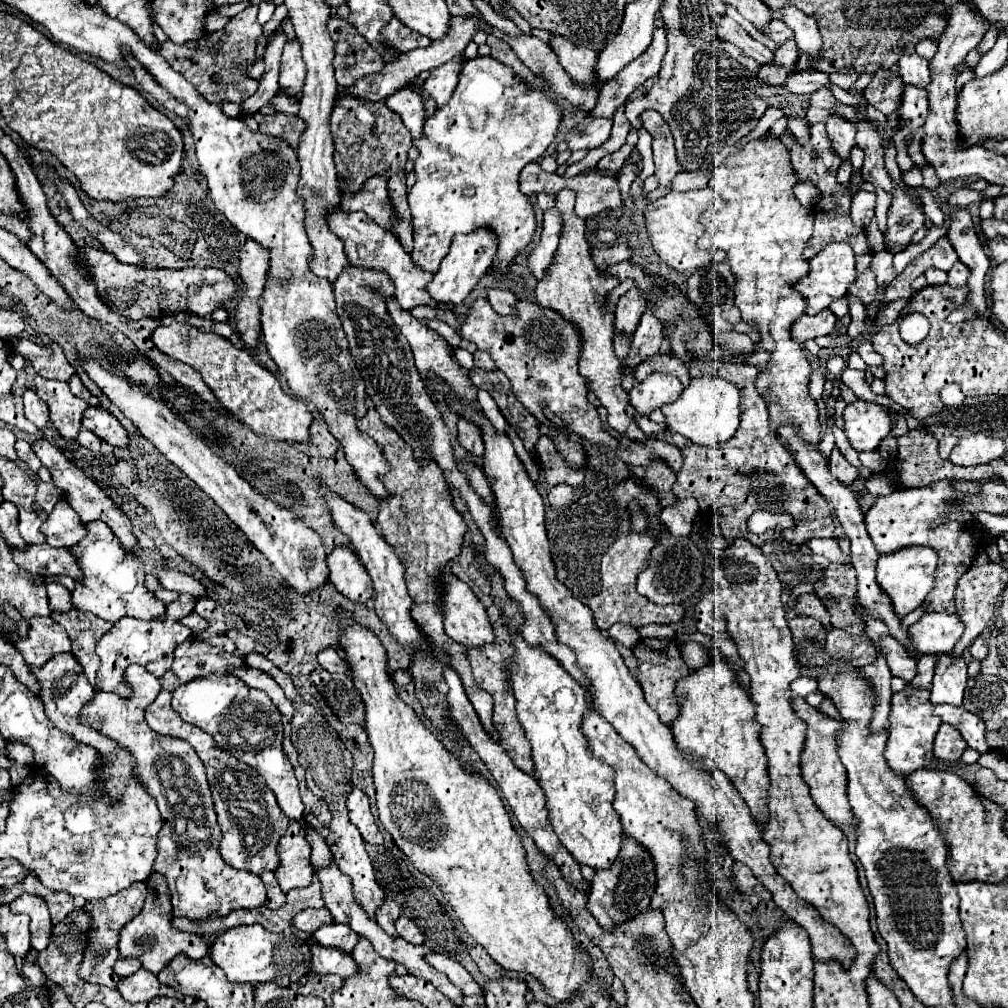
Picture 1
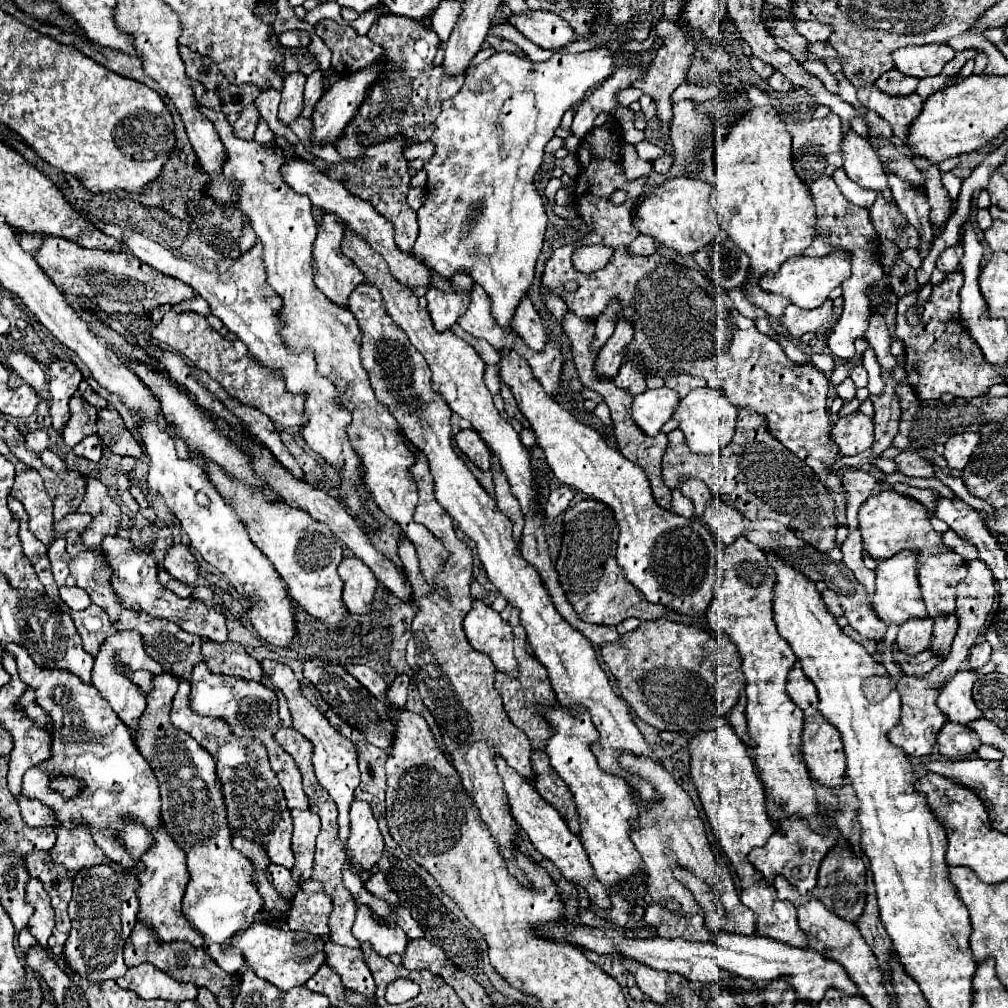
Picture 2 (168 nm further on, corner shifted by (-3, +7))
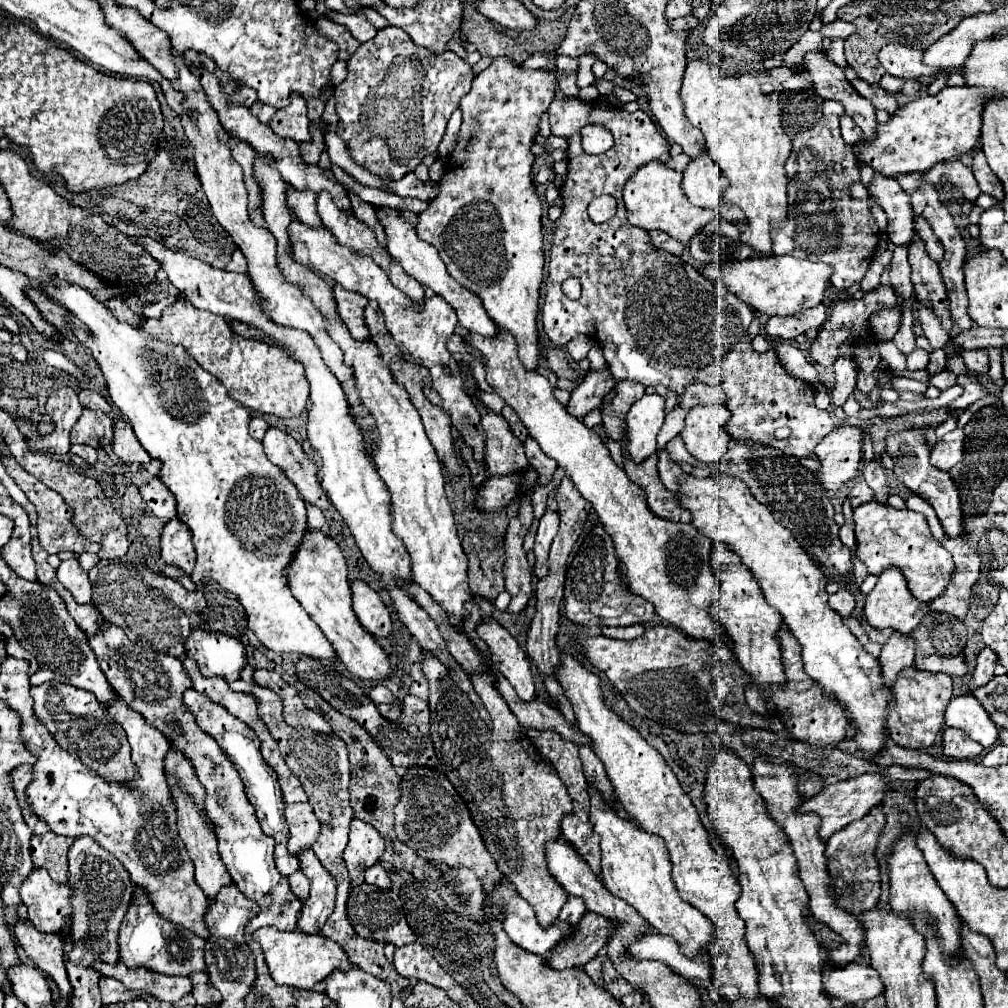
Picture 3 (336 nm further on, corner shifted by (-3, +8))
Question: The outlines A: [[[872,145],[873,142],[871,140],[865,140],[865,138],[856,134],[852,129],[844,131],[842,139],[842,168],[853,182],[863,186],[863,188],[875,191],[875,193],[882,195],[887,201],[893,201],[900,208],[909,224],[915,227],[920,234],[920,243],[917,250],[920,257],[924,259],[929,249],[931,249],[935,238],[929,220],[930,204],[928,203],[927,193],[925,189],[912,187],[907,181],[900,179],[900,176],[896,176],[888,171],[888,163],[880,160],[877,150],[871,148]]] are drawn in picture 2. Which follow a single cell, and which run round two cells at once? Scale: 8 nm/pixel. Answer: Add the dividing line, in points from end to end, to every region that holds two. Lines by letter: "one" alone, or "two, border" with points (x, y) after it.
A: two, border (883, 162), (881, 167), (893, 200)

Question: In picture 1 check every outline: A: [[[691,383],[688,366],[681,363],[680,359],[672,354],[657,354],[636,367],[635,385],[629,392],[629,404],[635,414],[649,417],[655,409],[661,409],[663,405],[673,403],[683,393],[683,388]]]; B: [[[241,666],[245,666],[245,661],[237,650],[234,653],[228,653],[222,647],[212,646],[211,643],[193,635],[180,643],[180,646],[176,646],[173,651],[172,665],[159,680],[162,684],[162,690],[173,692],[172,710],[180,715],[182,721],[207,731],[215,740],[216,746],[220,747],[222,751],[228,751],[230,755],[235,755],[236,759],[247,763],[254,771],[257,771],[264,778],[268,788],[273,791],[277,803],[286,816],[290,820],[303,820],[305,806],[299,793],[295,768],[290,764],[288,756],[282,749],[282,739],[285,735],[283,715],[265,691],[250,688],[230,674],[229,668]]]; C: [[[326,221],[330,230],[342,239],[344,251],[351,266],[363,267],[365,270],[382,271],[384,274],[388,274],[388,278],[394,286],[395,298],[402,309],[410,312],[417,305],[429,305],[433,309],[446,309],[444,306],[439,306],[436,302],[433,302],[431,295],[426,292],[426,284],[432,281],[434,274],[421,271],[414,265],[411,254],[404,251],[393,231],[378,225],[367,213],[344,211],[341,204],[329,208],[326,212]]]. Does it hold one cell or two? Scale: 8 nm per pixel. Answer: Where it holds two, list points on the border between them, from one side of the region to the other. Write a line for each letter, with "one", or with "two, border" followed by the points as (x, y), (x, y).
A: two, border (635, 382), (642, 380), (652, 373), (664, 373), (673, 375), (679, 381), (682, 388)
B: two, border (229, 673), (212, 673), (197, 676), (184, 682), (173, 692)
C: one

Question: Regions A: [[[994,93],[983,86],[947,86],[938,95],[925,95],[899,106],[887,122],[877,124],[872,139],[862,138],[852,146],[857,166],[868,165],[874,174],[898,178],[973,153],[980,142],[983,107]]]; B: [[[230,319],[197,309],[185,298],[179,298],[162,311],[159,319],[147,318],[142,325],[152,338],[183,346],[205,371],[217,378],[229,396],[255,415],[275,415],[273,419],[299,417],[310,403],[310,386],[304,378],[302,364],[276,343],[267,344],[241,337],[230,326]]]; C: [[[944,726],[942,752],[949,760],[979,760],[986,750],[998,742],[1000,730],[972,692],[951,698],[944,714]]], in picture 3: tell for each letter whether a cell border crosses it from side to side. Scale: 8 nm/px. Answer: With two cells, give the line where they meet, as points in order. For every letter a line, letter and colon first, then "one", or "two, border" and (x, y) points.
A: one
B: one
C: two, border (945, 727), (950, 726), (962, 730), (985, 750)

